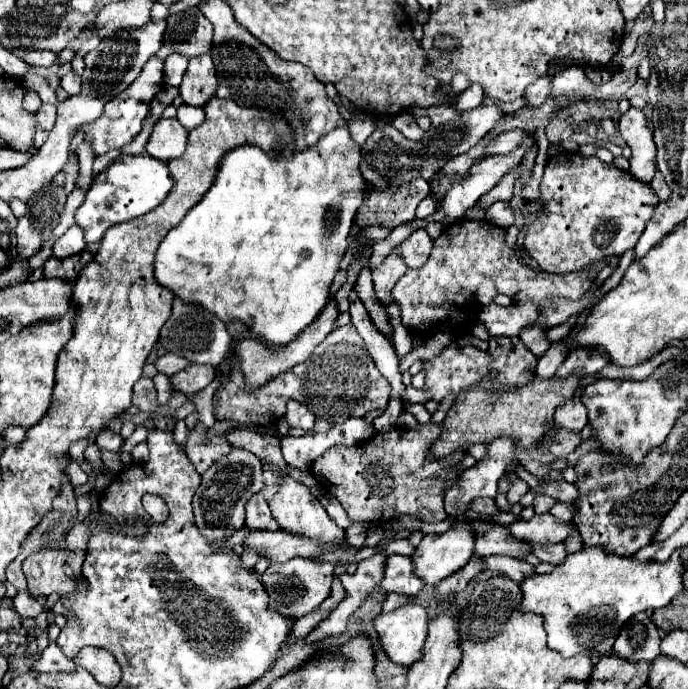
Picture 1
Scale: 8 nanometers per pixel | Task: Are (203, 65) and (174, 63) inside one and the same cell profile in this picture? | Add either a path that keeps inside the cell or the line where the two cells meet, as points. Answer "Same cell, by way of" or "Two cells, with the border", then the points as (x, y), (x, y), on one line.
Two cells, with the border (178, 87), (181, 84), (183, 75), (185, 75), (185, 71), (187, 70), (189, 58)

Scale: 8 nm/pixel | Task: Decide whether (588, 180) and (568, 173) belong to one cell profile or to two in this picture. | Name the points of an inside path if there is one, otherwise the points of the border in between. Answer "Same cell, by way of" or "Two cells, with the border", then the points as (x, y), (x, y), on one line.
Same cell, by way of (577, 176)

